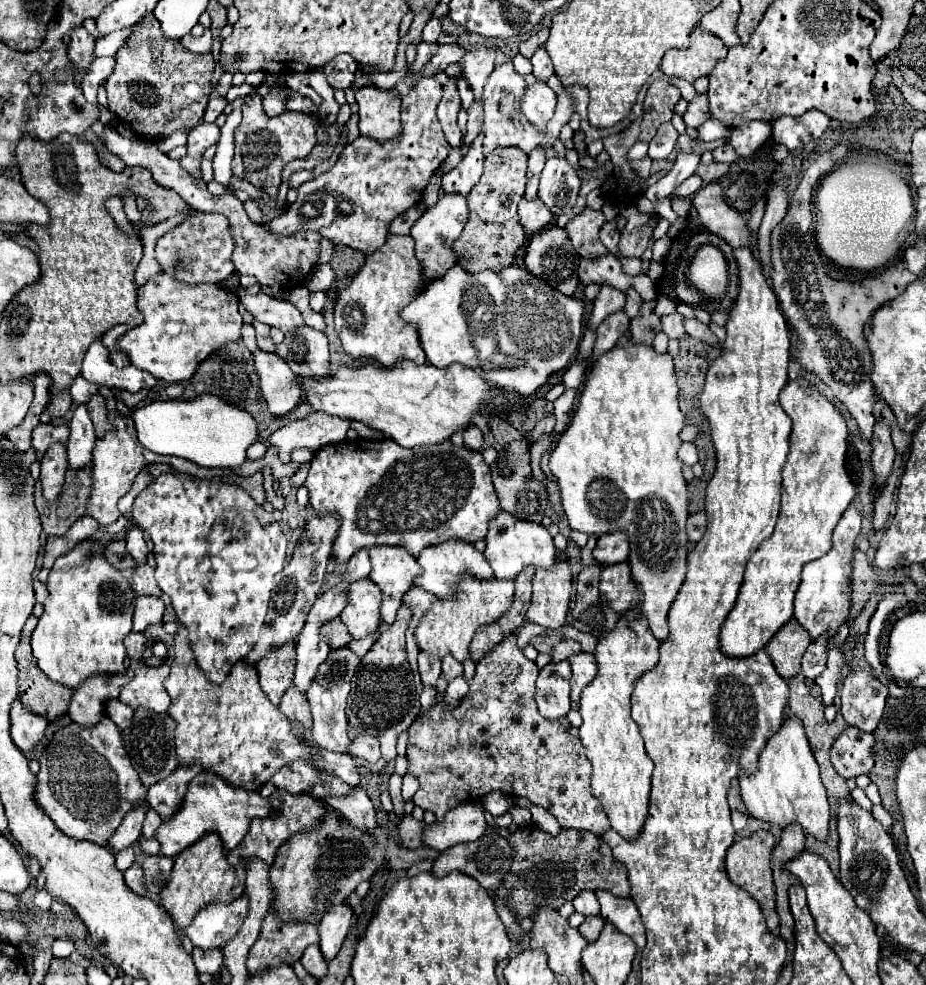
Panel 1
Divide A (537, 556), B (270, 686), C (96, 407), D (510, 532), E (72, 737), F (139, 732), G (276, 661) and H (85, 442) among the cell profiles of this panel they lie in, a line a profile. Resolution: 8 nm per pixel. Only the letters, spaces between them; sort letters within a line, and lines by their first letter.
A D
B G
C
E
F
H

